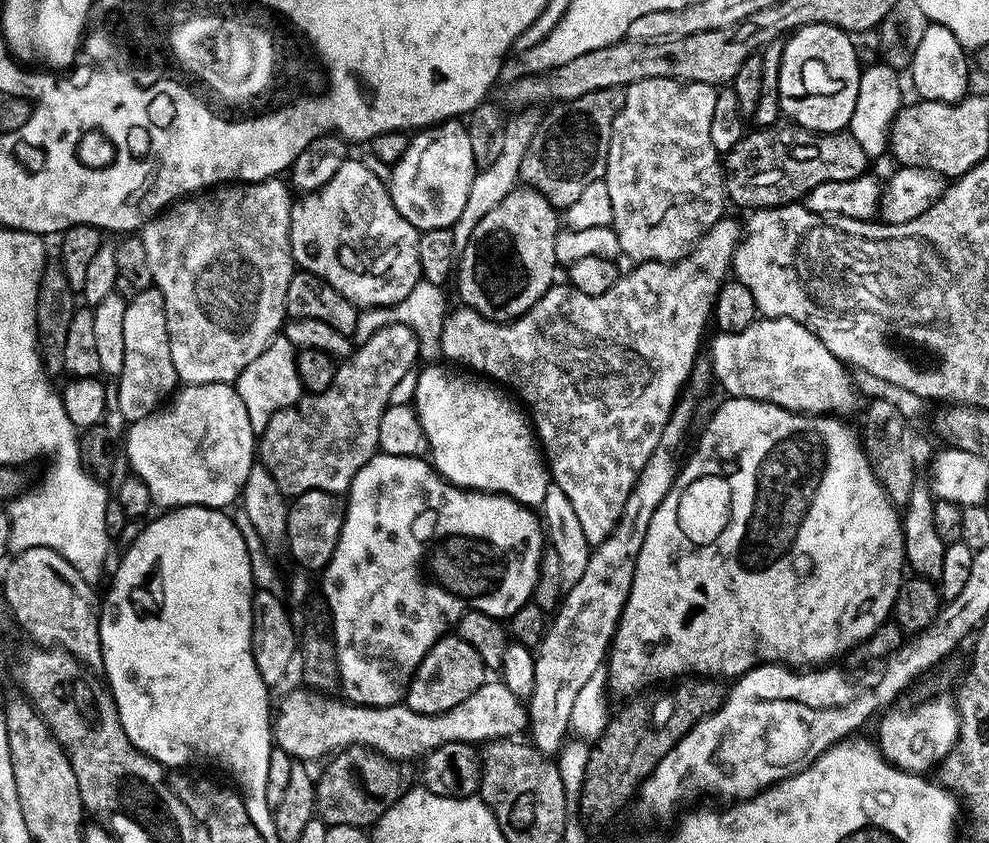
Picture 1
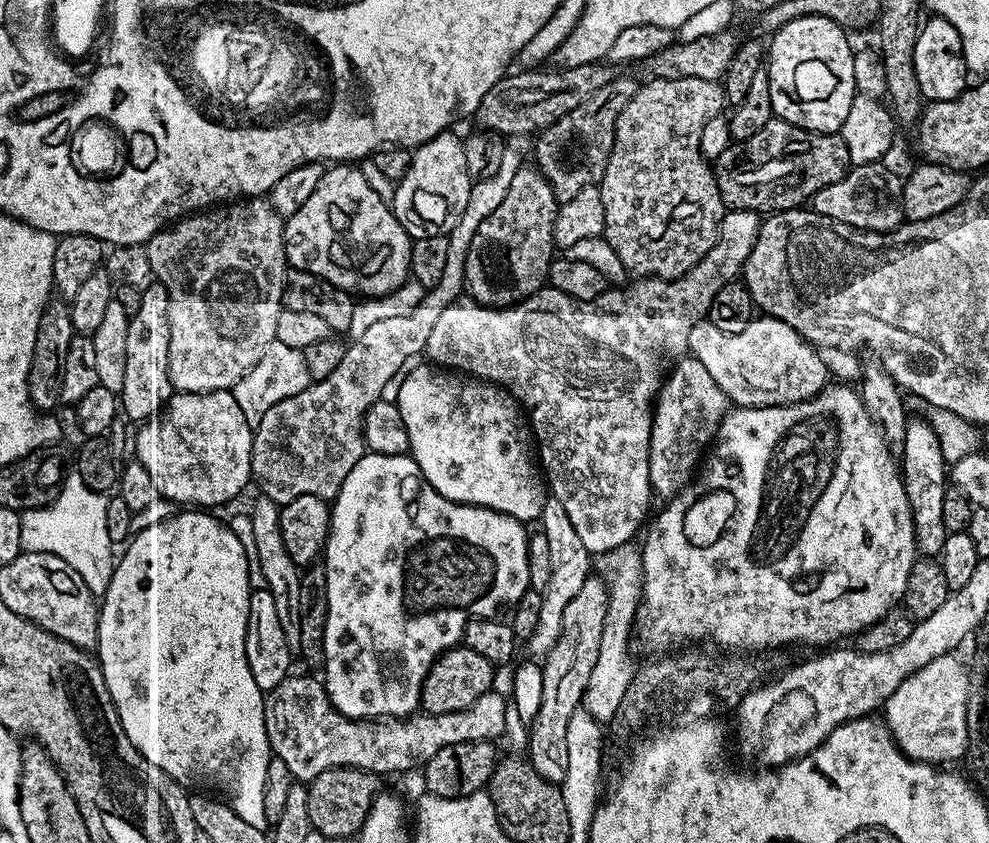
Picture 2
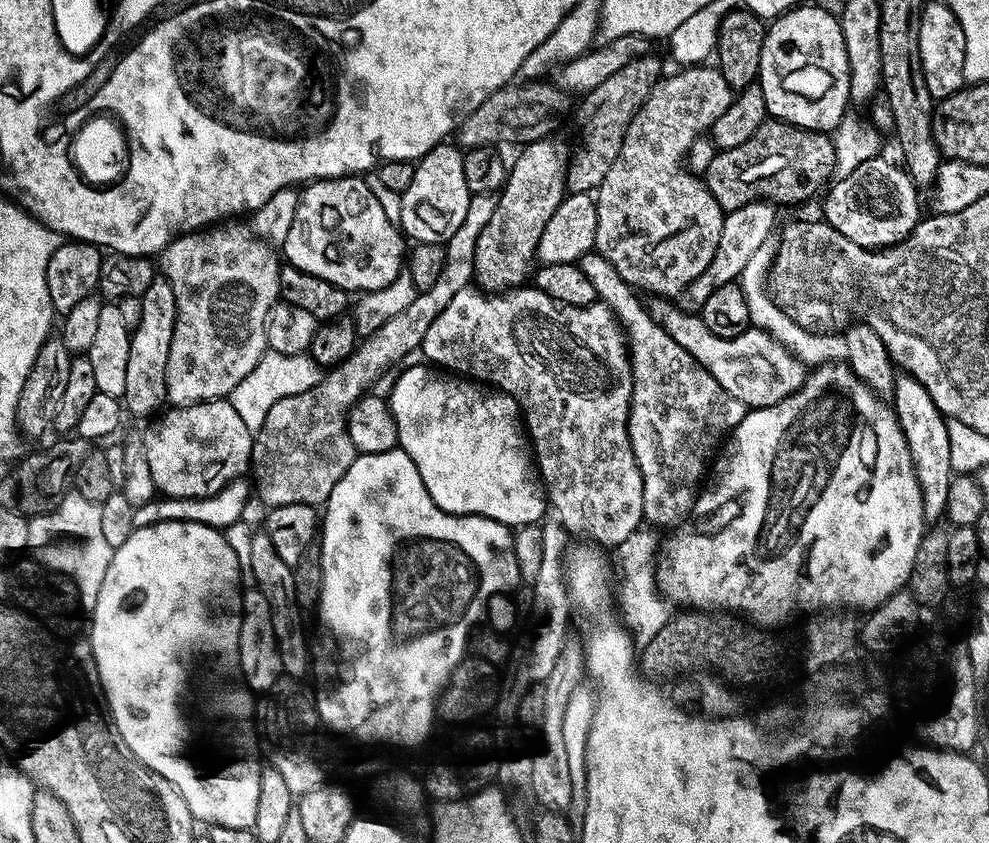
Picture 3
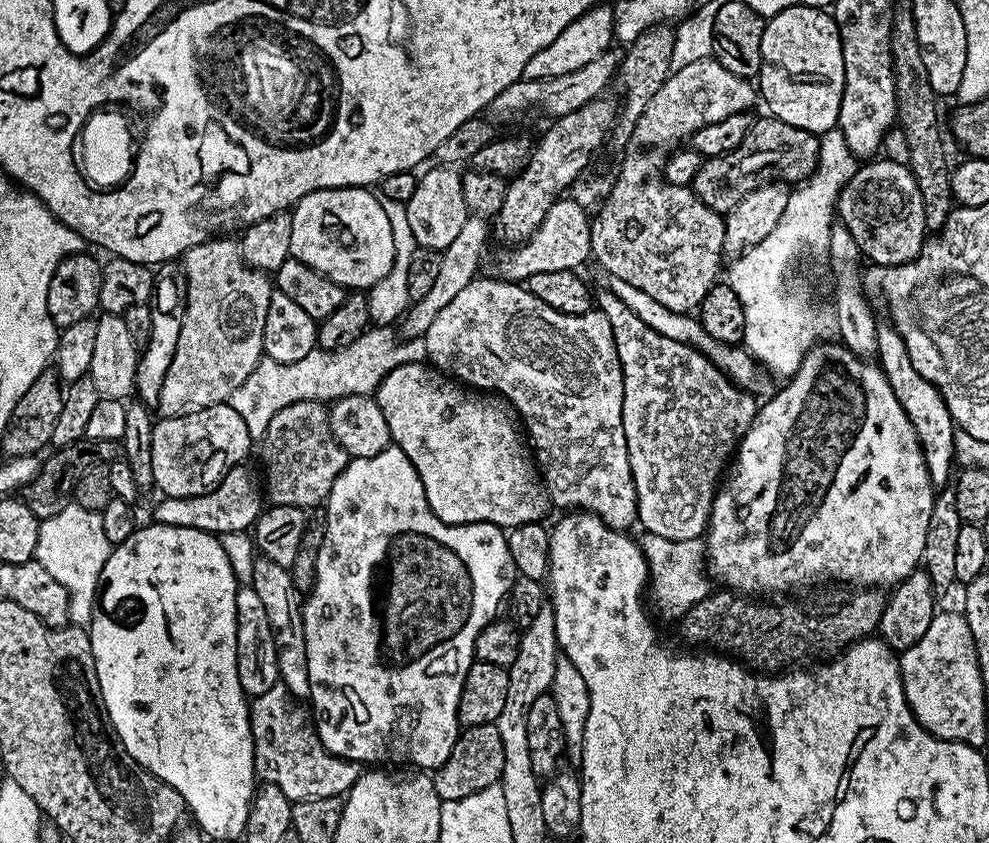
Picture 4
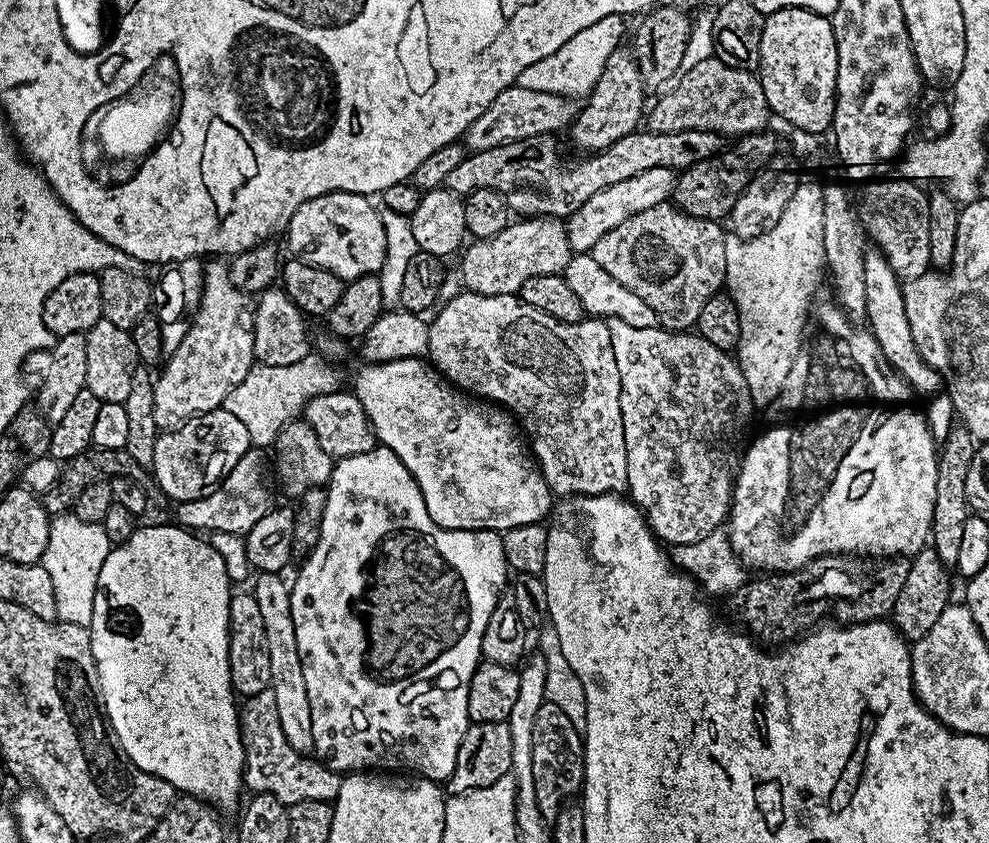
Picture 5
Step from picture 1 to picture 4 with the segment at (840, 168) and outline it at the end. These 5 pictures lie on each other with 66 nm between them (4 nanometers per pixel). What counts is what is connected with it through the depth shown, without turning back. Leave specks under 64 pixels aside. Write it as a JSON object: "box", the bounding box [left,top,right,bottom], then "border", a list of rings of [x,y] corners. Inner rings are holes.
{"box":[691,118,820,214],"border":[[[775,118],[753,119],[746,138],[732,152],[707,157],[691,182],[691,189],[710,210],[727,214],[748,192],[762,187],[768,181],[780,181],[796,186],[812,175],[820,158],[820,136],[801,128],[790,126]]]}

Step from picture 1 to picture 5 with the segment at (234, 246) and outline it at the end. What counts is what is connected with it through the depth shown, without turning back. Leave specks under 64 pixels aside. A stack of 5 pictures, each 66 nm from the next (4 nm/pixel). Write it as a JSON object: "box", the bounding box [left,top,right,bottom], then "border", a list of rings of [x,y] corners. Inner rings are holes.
{"box":[154,258,256,430],"border":[[[212,258],[203,265],[202,287],[200,298],[190,316],[186,338],[167,357],[160,376],[155,377],[154,383],[154,422],[157,429],[171,430],[179,424],[184,424],[190,418],[201,416],[204,412],[212,412],[223,405],[225,398],[239,383],[250,369],[256,355],[254,354],[254,314],[256,306],[253,297],[243,292],[234,282],[230,282],[228,264],[223,259]]]}

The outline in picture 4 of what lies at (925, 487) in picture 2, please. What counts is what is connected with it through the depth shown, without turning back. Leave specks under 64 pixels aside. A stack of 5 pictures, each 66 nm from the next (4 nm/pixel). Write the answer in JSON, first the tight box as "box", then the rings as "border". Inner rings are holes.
{"box":[876,323,957,489],"border":[[[881,323],[878,327],[876,356],[880,371],[884,373],[894,390],[894,398],[898,398],[902,410],[906,410],[906,418],[910,418],[914,426],[914,434],[918,438],[921,450],[924,451],[926,470],[930,474],[933,489],[949,487],[954,476],[957,426],[952,420],[942,394],[934,385],[926,382],[926,378],[922,378],[918,370],[914,370],[914,362],[910,362],[910,354],[906,354],[906,342],[902,342],[898,330],[891,323]]]}

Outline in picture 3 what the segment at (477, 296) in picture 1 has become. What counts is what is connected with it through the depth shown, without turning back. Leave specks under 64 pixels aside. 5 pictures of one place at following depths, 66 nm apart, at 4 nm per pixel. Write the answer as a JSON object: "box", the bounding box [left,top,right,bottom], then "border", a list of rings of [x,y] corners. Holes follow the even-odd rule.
{"box":[474,139,570,293],"border":[[[556,139],[525,144],[517,151],[516,161],[511,161],[508,181],[496,196],[494,215],[478,236],[474,252],[474,280],[485,293],[511,292],[527,285],[533,275],[542,230],[546,230],[546,222],[550,222],[566,195],[570,148]]]}

